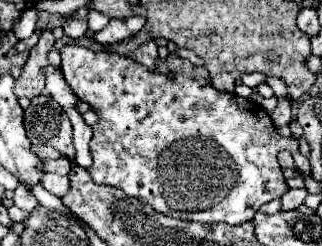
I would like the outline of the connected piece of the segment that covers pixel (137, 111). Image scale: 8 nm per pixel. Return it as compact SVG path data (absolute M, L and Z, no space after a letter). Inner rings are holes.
M74 44L66 46L60 56L66 82L100 118L92 128L92 166L88 168L96 184L120 188L128 196L150 204L160 214L202 224L248 222L262 204L288 192L286 178L276 156L282 150L290 150L292 154L298 152L298 140L280 136L268 112L260 104L212 88L206 74L200 68L192 68L192 64L182 60L178 54L168 54L168 60L159 60L154 71L120 54L92 52ZM170 72L174 78L169 77Z

